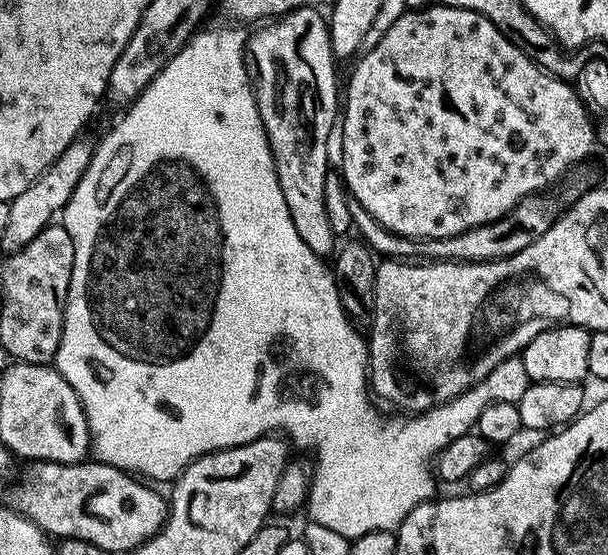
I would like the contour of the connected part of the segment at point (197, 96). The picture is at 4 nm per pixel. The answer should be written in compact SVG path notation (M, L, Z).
M202 28L194 33L187 44L169 59L163 71L159 71L152 83L137 96L137 100L120 114L121 122L101 142L96 142L89 169L63 210L65 230L75 243L75 263L71 271L69 298L65 301L65 322L55 368L76 391L89 424L92 456L105 465L113 465L130 475L140 475L150 482L169 483L197 457L246 445L270 434L293 437L294 446L297 444L301 449L313 449L313 477L309 480L307 502L309 521L323 524L336 534L350 539L371 531L393 531L403 523L403 519L407 519L412 509L434 496L435 462L443 447L470 432L476 426L479 415L483 415L483 407L491 407L493 401L516 403L519 400L527 384L525 368L520 356L508 357L500 369L491 371L491 375L463 395L446 401L444 405L436 405L434 409L426 409L420 415L381 417L380 411L373 409L374 402L365 401L365 393L367 397L370 392L369 346L366 338L353 330L356 328L345 316L330 266L316 257L303 239L299 239L299 231L295 231L295 223L291 223L287 203L283 203L273 152L253 94L244 51L247 37L237 30L240 28L229 28L233 29Z

